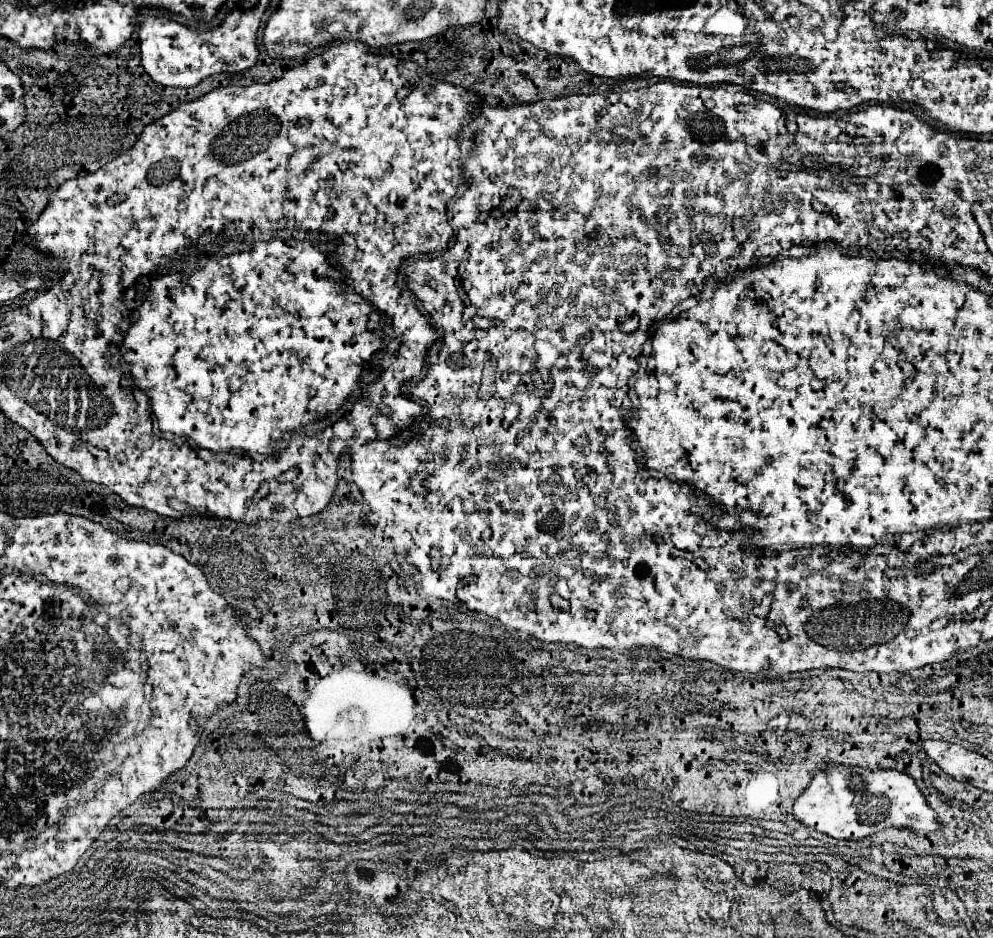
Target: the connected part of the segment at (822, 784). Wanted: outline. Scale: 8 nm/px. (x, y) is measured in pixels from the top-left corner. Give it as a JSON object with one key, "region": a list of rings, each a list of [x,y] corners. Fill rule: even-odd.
{"region":[[[834,765],[830,771],[814,775],[810,787],[794,803],[794,817],[806,827],[850,841],[870,837],[888,827],[910,829],[916,835],[928,835],[944,827],[910,775],[894,769],[868,771],[844,765]]]}

